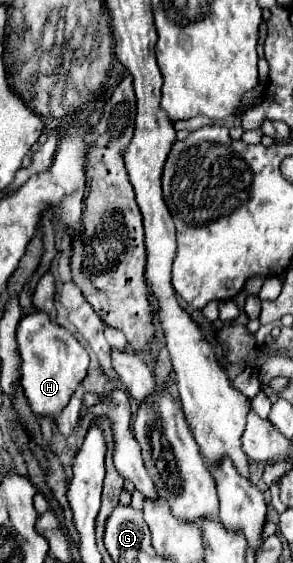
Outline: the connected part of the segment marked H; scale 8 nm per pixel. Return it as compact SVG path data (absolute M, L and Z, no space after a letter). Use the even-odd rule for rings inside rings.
M35 310L21 318L17 326L17 344L21 356L21 388L31 412L37 418L55 418L67 406L79 382L87 374L87 352L65 328L53 324L41 310Z

